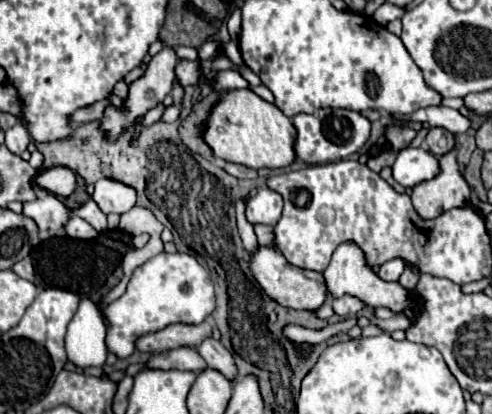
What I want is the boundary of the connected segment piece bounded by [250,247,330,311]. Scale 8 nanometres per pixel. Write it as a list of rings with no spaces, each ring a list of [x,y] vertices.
[[[260,247],[256,255],[250,257],[250,265],[252,265],[252,275],[256,277],[256,281],[262,285],[262,289],[280,305],[284,307],[292,307],[292,309],[310,309],[316,311],[324,305],[324,301],[330,297],[324,275],[310,271],[310,269],[300,269],[290,265],[280,253],[276,253],[276,249],[272,247]]]

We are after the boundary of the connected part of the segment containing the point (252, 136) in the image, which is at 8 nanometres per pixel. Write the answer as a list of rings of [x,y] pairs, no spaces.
[[[234,89],[220,95],[218,103],[208,115],[202,139],[212,149],[214,157],[228,163],[246,165],[250,169],[278,169],[290,165],[296,159],[296,129],[292,125],[292,119],[286,117],[276,105],[264,101],[250,89]]]

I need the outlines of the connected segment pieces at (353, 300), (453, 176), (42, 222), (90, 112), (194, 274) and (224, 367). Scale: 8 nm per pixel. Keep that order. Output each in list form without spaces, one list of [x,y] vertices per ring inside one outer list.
[[[344,295],[344,297],[334,299],[332,307],[334,307],[334,311],[336,311],[338,315],[350,315],[350,317],[354,317],[354,315],[356,315],[358,311],[362,311],[366,305],[364,305],[362,299],[358,299],[358,297],[354,297],[354,295]]]
[[[448,153],[442,159],[444,159],[444,171],[440,173],[440,177],[416,185],[410,195],[416,213],[424,219],[438,217],[440,213],[452,207],[466,205],[470,201],[472,191],[460,173],[454,153]]]
[[[46,195],[24,203],[24,215],[32,217],[38,223],[42,235],[60,235],[70,221],[70,209],[56,195]]]
[[[104,99],[104,101],[98,101],[96,105],[90,105],[90,107],[82,107],[82,109],[74,111],[74,113],[70,115],[70,121],[72,121],[72,125],[76,127],[76,125],[80,125],[80,123],[86,123],[86,121],[94,121],[94,119],[102,117],[102,111],[104,111],[104,107],[106,107],[108,103],[110,103],[110,101],[108,101],[108,99]]]
[[[160,253],[132,273],[126,293],[104,309],[110,329],[106,335],[108,351],[116,357],[134,353],[134,339],[144,333],[164,329],[170,323],[202,323],[214,309],[214,283],[208,271],[184,253]]]
[[[206,337],[196,349],[204,357],[208,367],[224,373],[228,379],[236,379],[236,365],[232,361],[232,355],[224,349],[220,341],[216,341],[214,337]]]

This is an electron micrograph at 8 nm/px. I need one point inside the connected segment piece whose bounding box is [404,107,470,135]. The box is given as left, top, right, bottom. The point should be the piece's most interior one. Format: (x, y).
(454, 121)

